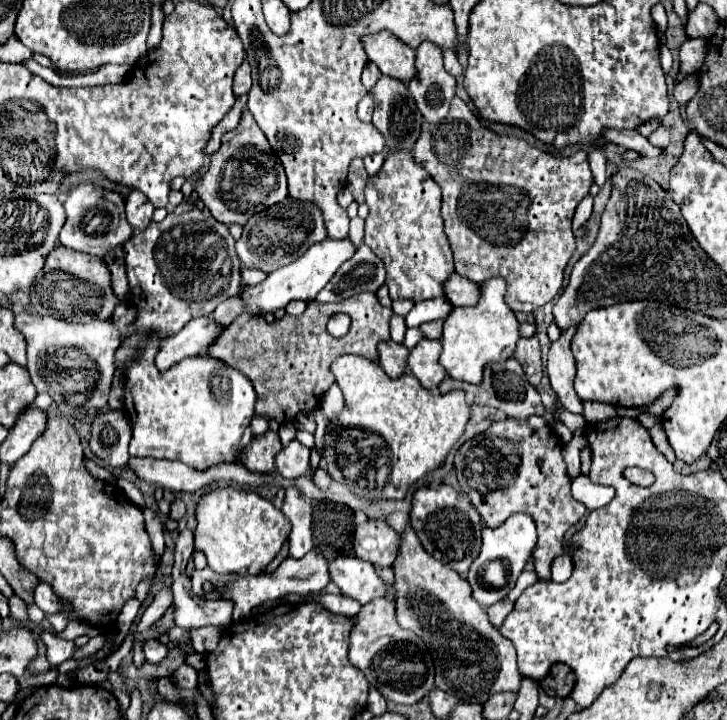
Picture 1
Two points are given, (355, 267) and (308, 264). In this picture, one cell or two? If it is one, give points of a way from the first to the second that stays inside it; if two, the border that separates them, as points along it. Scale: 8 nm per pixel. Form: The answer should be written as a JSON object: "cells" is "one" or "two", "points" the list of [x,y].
{"cells":"two","points":[[316,299],[318,292],[328,284],[336,270],[346,260],[352,258],[357,249]]}

